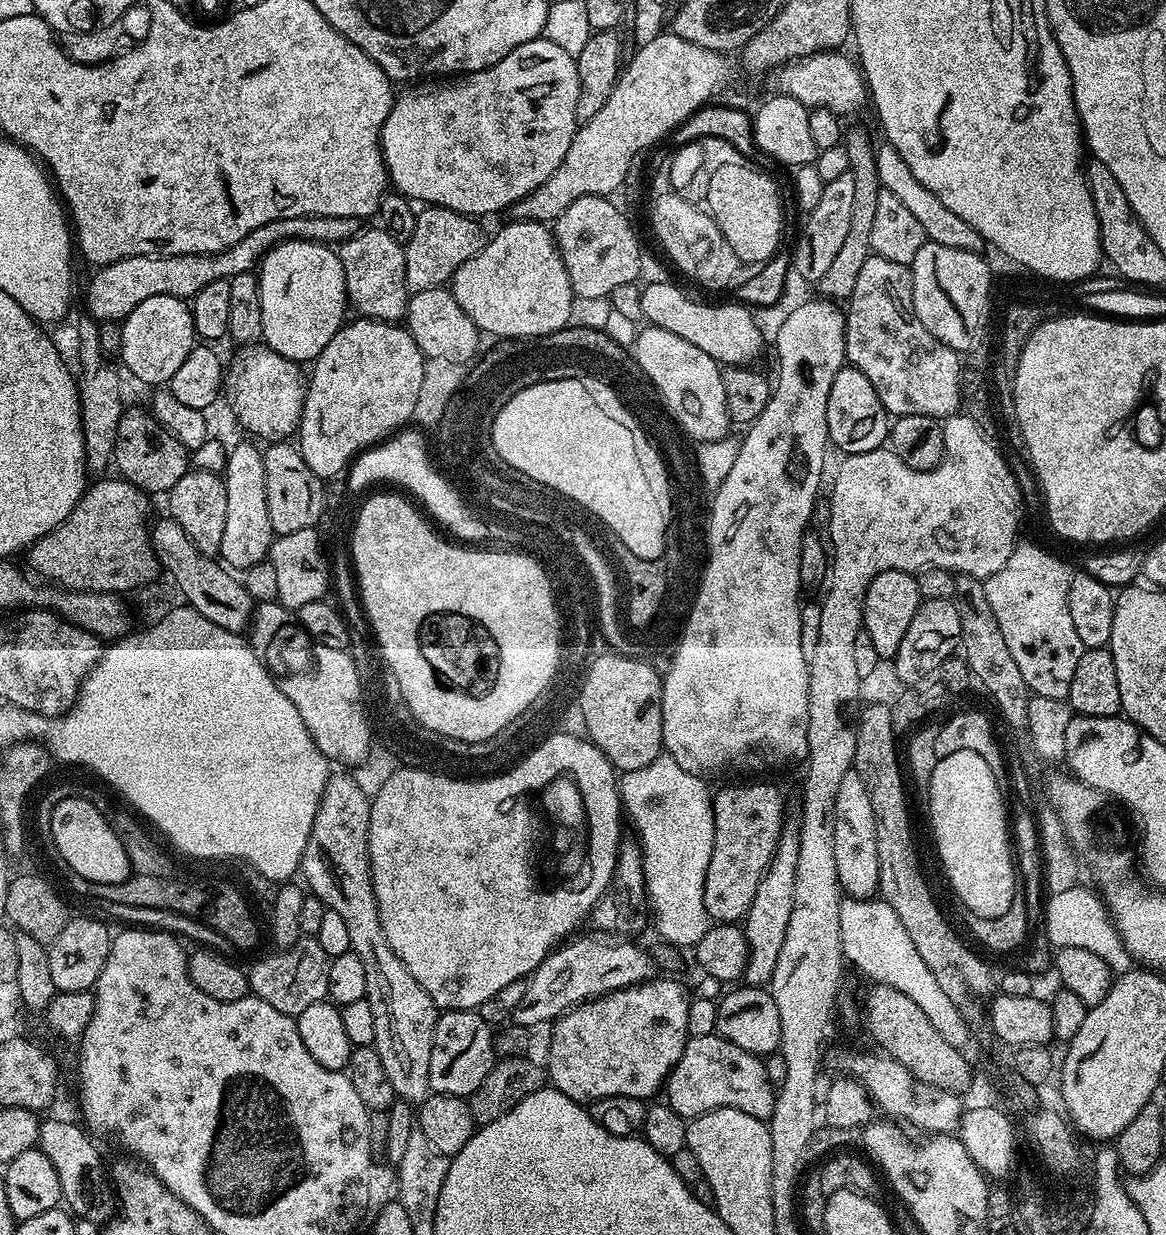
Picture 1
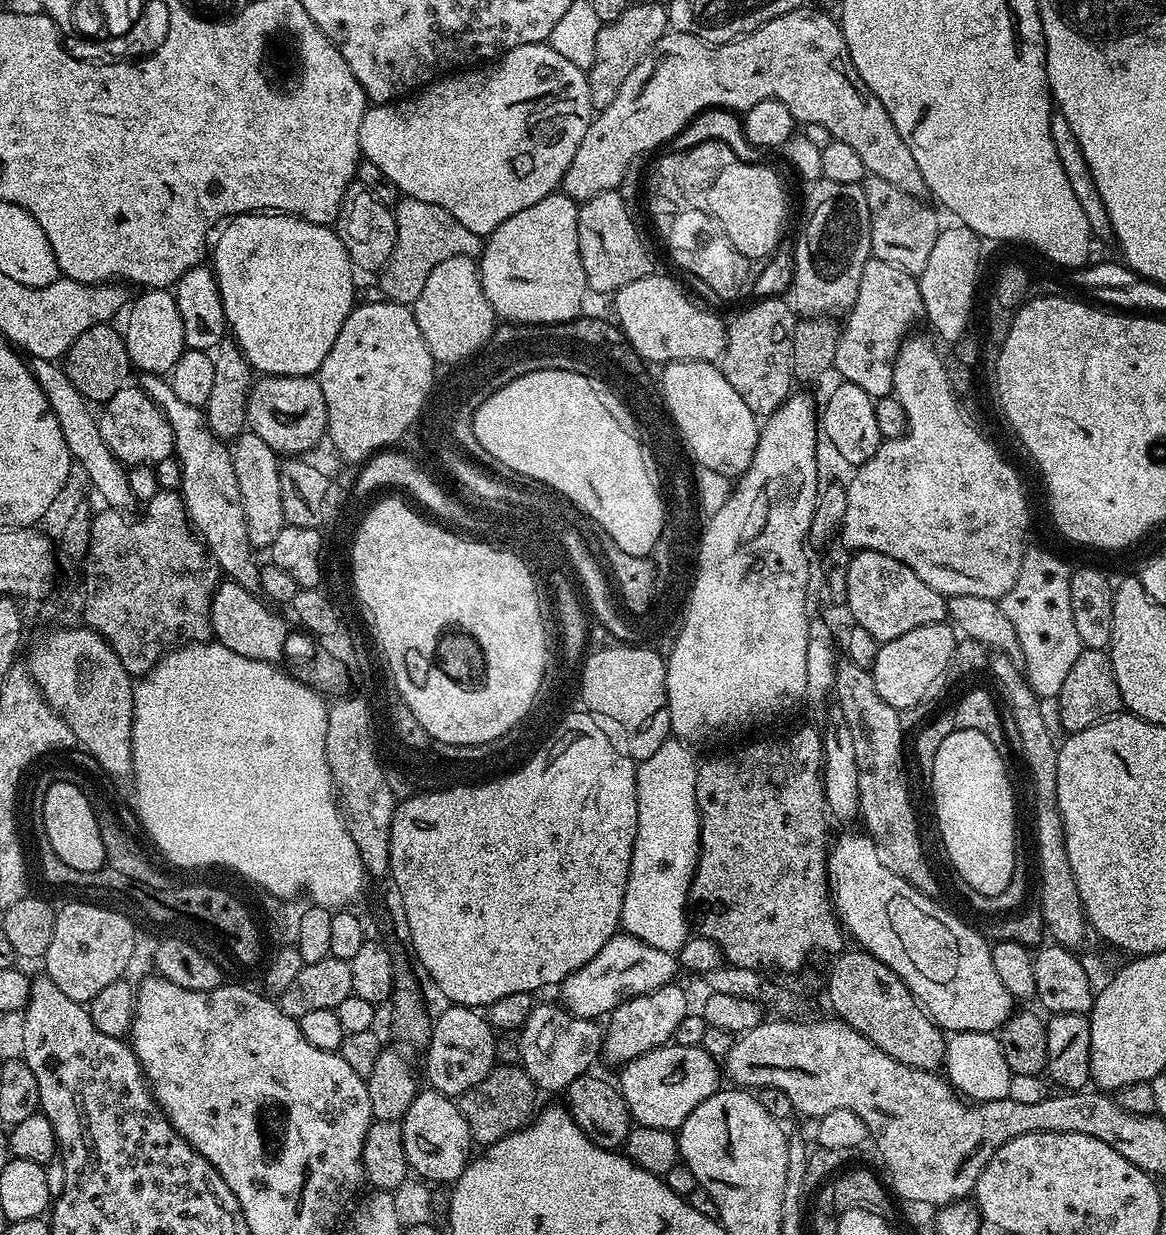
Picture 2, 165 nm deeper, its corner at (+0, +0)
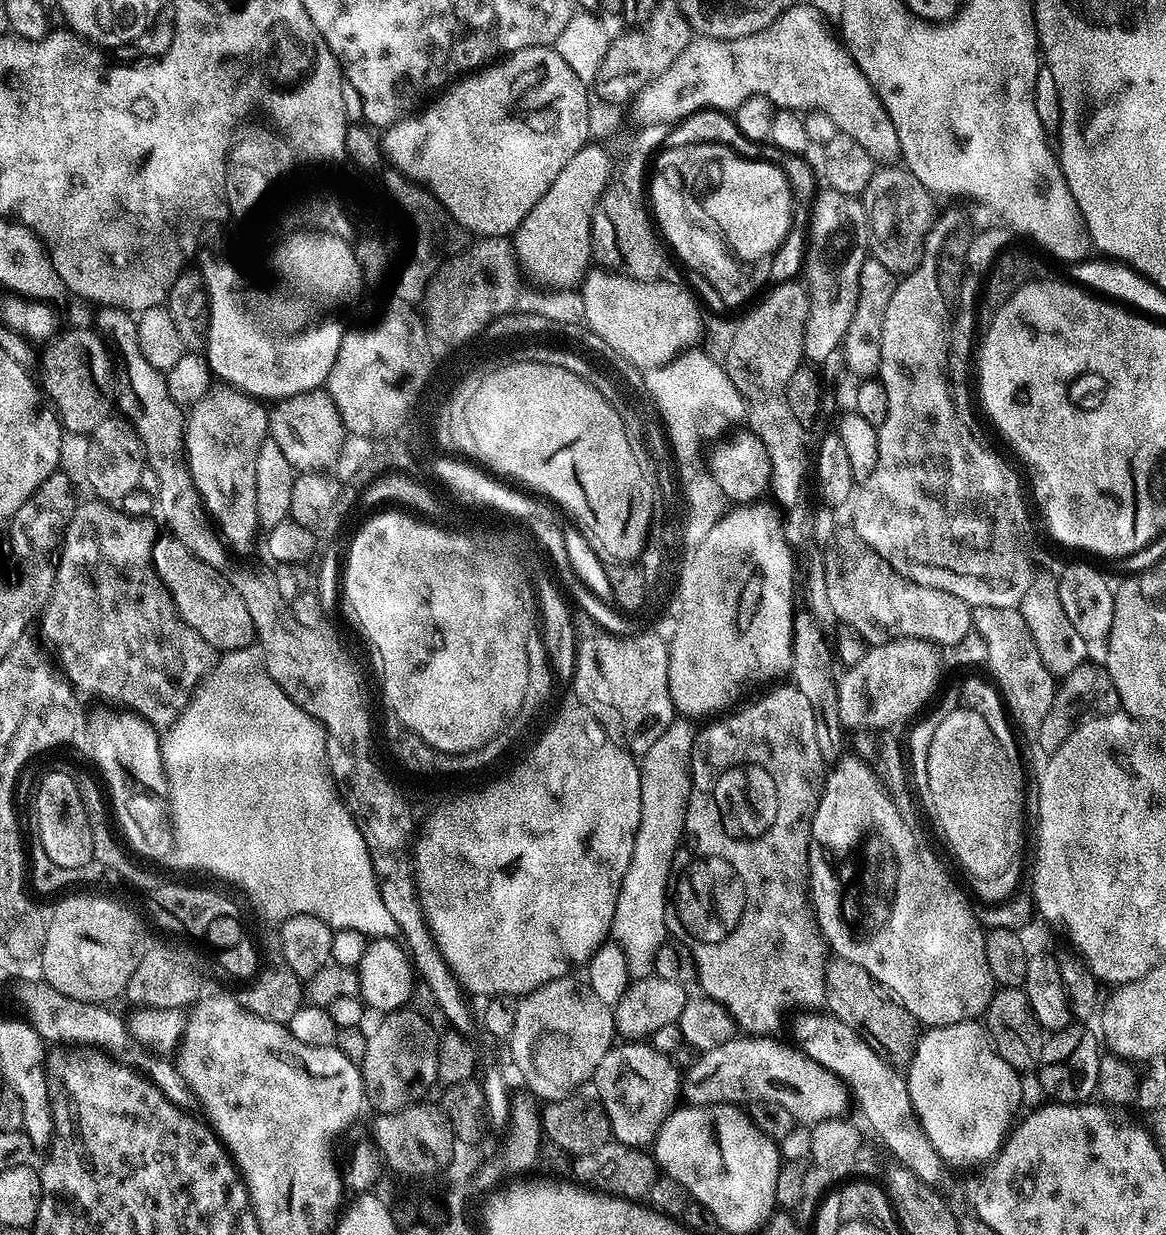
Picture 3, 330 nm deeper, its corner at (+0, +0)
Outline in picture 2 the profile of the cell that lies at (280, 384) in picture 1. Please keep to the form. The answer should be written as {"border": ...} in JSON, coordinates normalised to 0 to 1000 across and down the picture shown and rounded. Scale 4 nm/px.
{"border":[[[224,304],[213,317],[213,343],[212,346],[218,351],[226,354],[236,366],[244,371],[254,371],[259,366],[266,364],[281,349],[281,336],[280,335],[280,319],[276,319],[276,313],[270,304],[267,304],[228,304]]]}

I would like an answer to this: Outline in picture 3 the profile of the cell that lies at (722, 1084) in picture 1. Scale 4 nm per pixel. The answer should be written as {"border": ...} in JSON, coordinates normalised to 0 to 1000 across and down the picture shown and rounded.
{"border":[[[532,844],[513,862],[510,878],[510,887],[525,913],[525,923],[541,930],[555,930],[562,926],[569,906],[581,896],[580,889],[585,886],[585,868],[575,855],[561,850],[558,845]]]}

